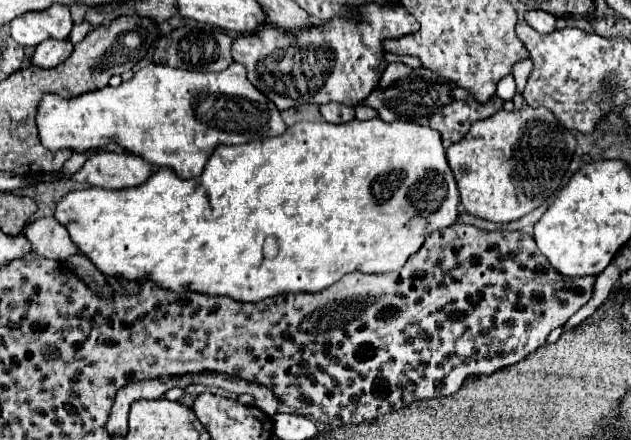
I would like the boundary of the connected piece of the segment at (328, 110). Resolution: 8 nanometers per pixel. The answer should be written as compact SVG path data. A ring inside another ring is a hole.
M330 102L330 104L322 104L320 106L320 114L326 122L332 124L342 124L342 122L350 122L354 118L354 108L346 106L346 104L338 104L338 102Z

